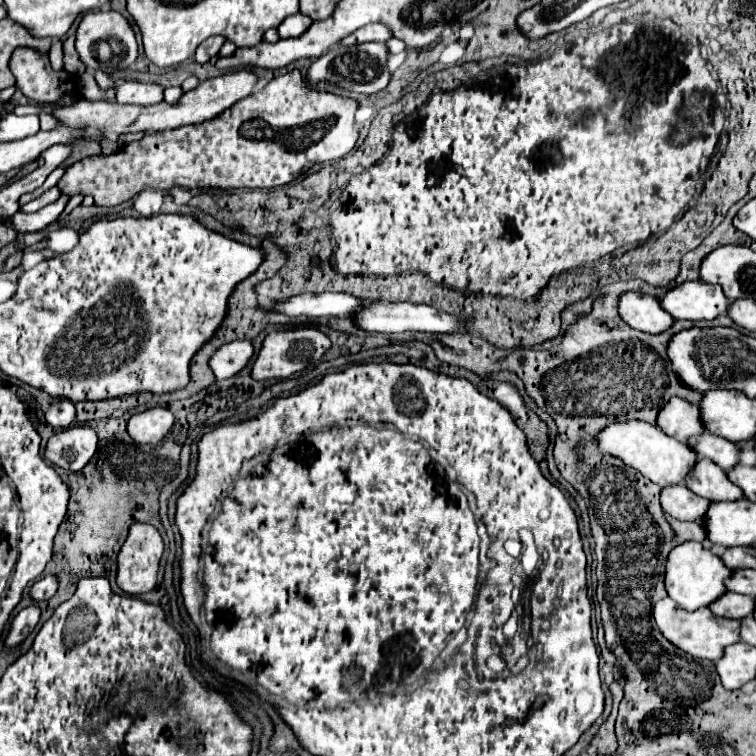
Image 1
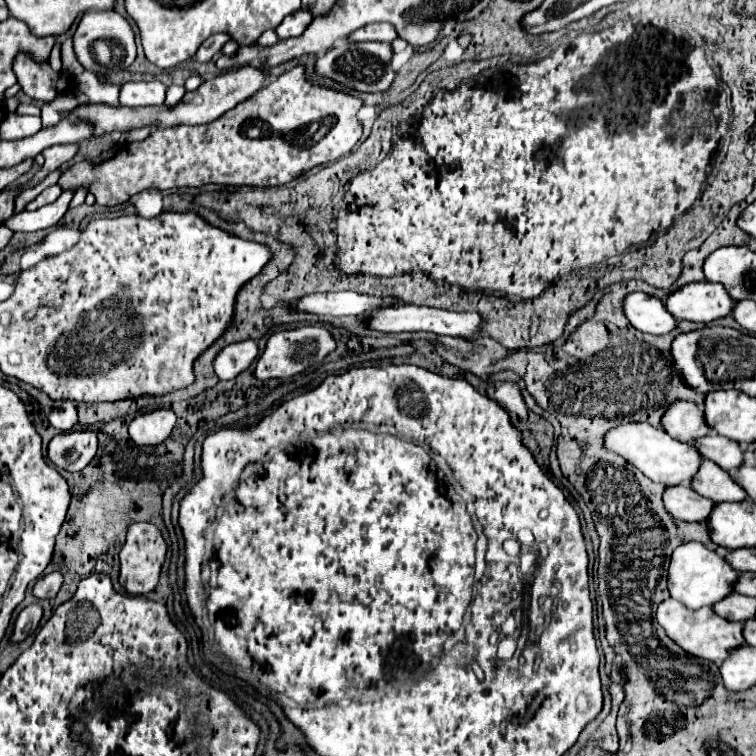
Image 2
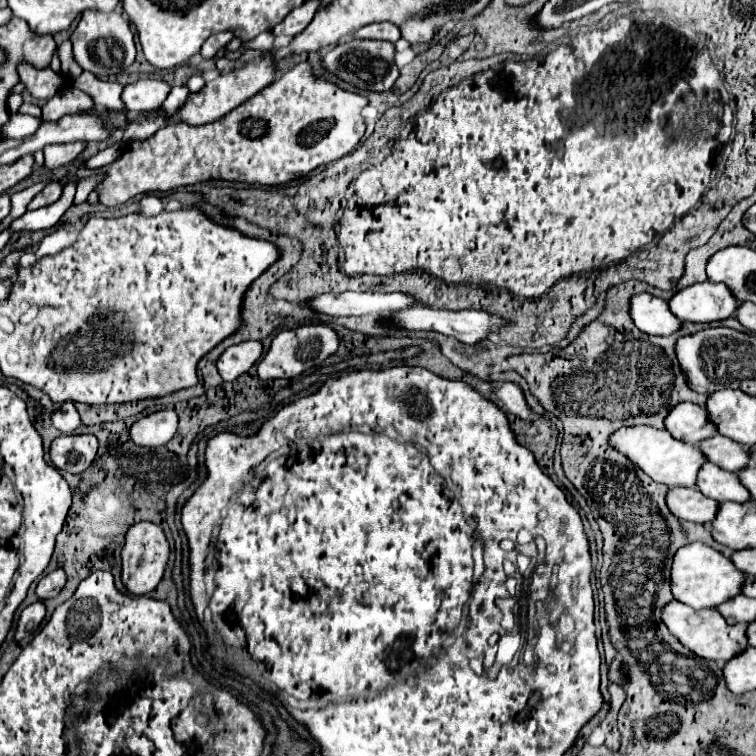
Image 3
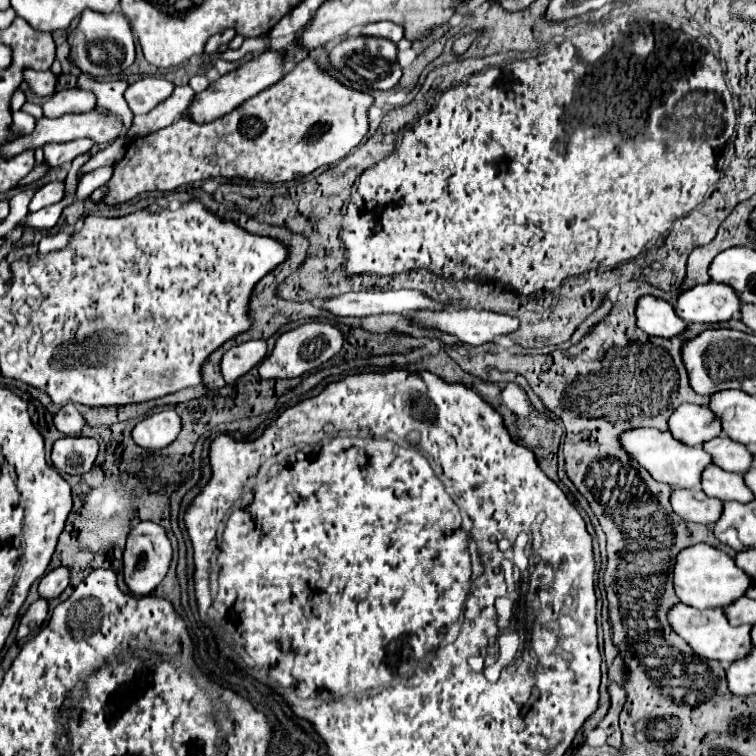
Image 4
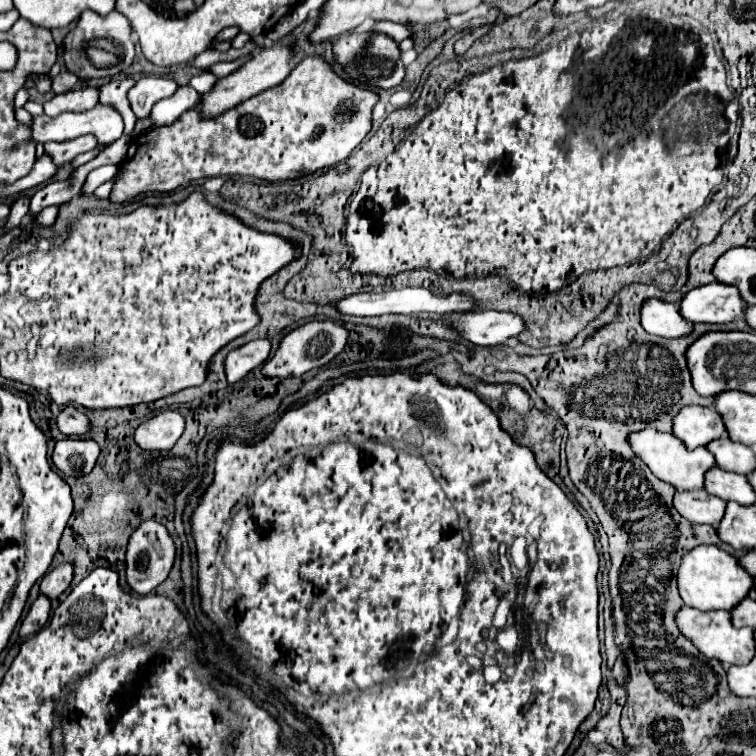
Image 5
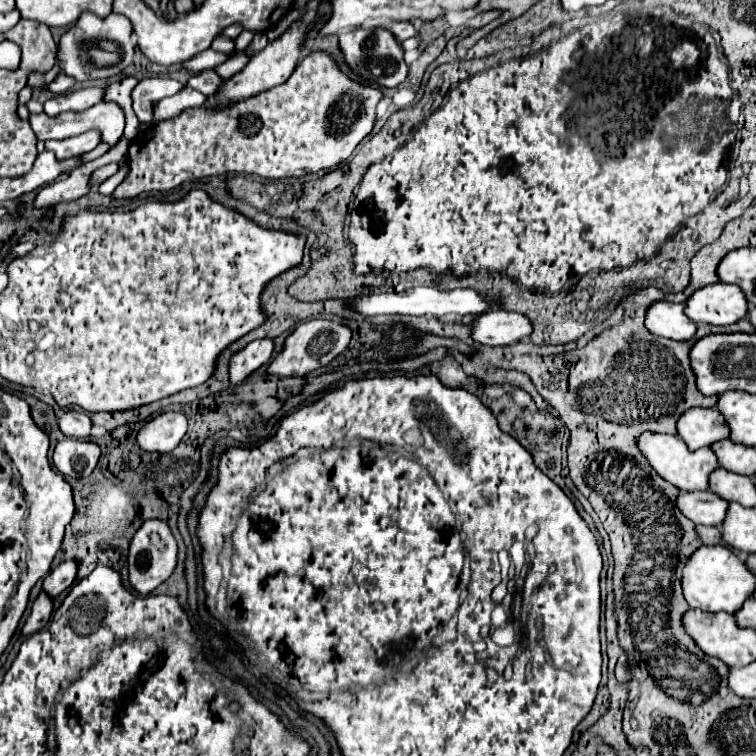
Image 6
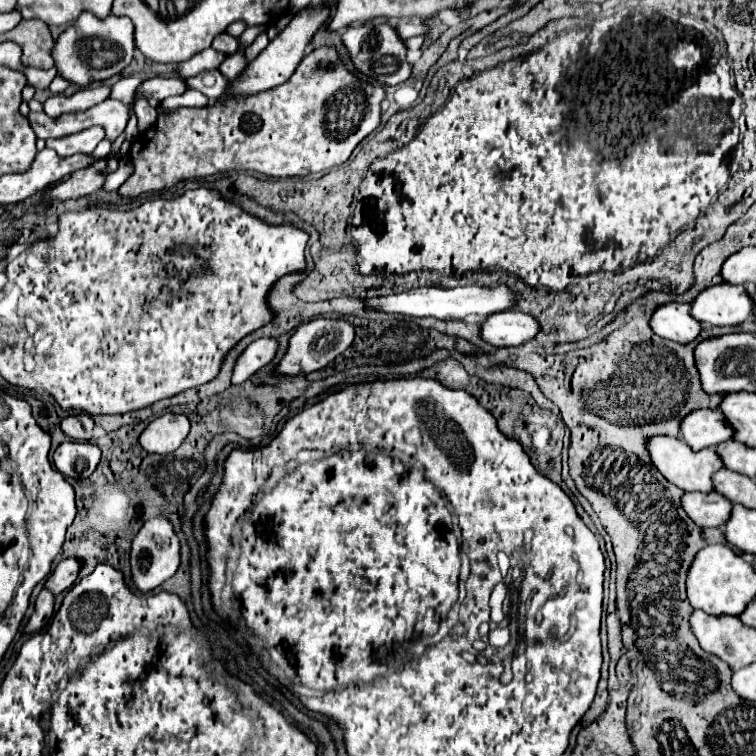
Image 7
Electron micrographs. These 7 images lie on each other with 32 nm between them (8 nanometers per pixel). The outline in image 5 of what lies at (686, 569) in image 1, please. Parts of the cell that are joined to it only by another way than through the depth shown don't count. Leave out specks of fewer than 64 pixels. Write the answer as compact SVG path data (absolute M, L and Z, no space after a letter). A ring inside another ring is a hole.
M700 544L682 556L676 580L684 604L698 610L730 610L748 596L750 588L754 588L754 578L742 566L738 566L734 556L720 550L718 546L706 544Z

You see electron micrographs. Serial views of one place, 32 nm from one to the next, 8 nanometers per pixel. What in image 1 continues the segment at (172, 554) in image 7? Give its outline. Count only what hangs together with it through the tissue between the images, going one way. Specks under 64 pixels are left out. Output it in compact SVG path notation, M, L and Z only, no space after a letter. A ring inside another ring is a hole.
M132 524L118 552L116 584L130 596L146 594L156 586L164 542L152 524Z

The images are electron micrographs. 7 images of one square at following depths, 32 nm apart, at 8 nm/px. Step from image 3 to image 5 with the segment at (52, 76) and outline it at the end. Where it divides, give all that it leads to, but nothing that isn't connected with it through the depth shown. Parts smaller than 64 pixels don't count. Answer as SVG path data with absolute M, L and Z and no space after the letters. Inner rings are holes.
M30 74L28 78L34 82L34 86L36 86L36 90L38 90L40 94L52 92L52 78L50 78L48 74Z

